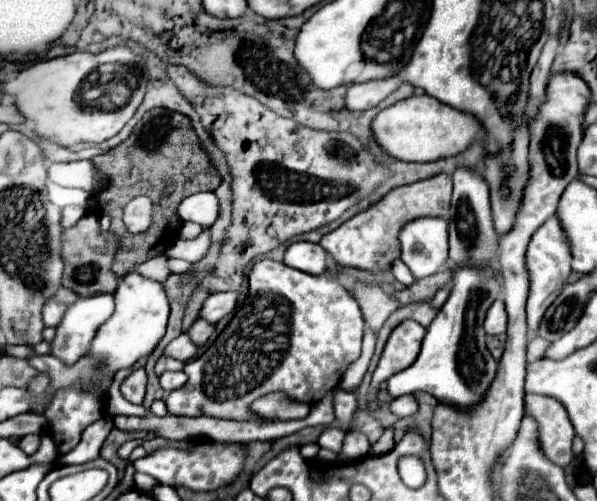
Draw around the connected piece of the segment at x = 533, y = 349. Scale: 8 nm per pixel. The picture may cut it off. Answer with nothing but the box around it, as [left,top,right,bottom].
[528,337,550,363]

